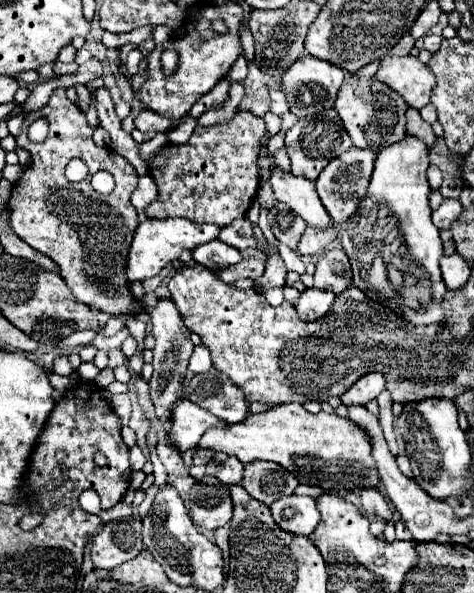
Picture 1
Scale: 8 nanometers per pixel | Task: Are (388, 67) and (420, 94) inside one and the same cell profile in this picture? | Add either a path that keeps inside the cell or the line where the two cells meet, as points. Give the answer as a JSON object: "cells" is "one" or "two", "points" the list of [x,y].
{"cells":"one","points":[[405,80]]}

